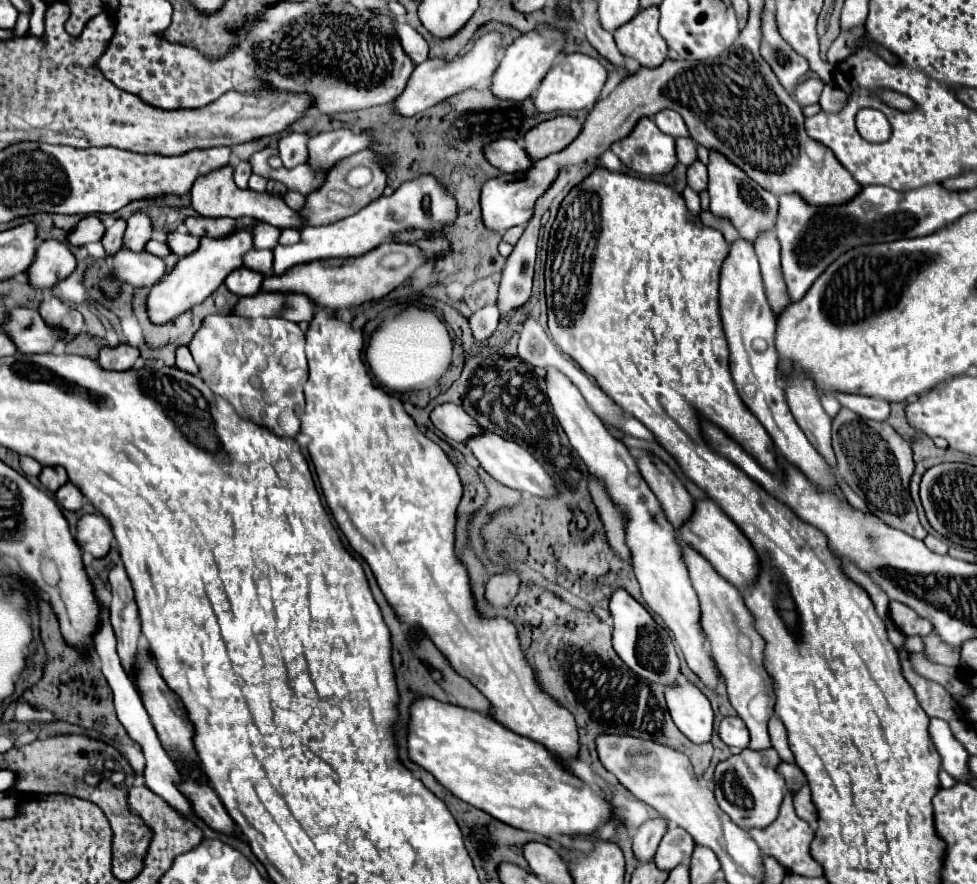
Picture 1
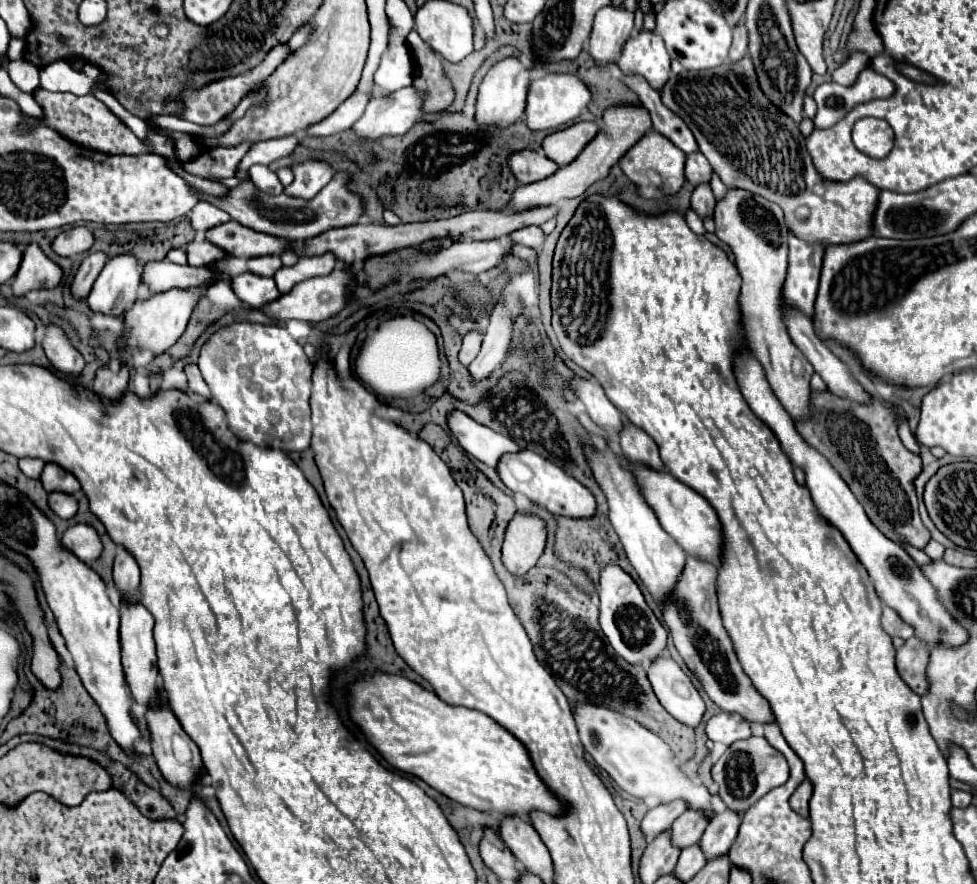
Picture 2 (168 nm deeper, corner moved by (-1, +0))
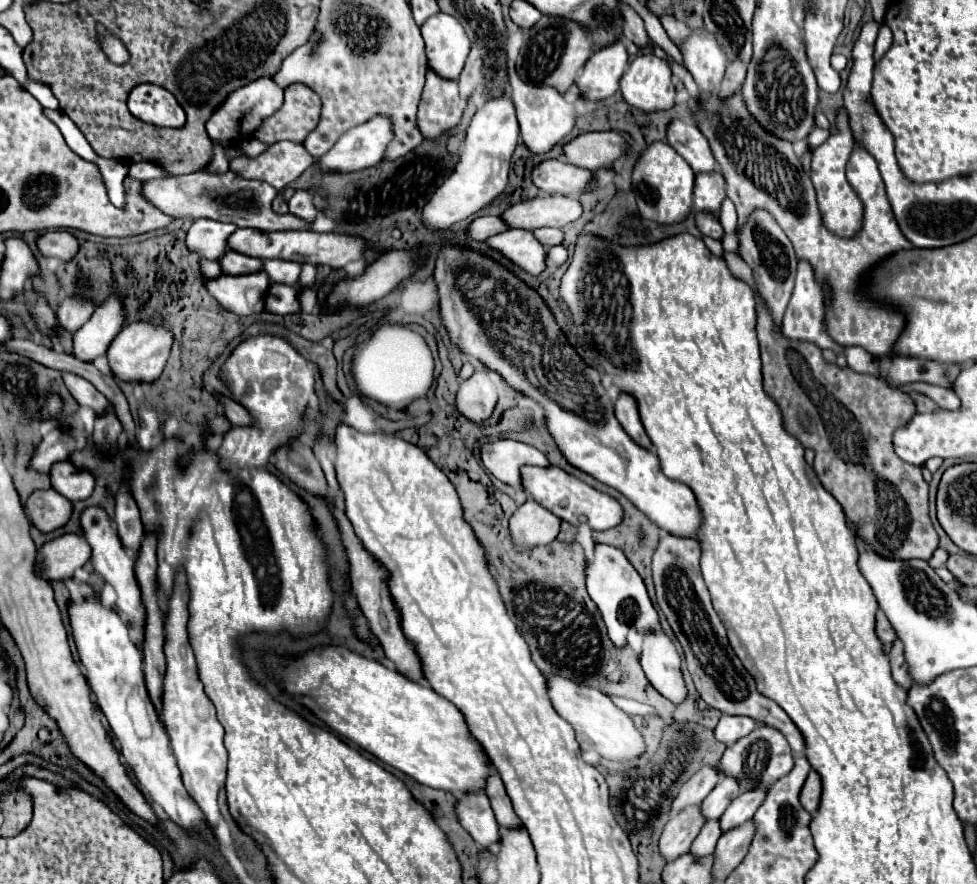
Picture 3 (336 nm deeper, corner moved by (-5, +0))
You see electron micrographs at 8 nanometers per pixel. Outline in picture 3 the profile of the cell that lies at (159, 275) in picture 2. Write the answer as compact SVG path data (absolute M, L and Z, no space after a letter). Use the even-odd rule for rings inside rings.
M266 272L248 276L222 276L208 280L208 292L230 312L238 316L250 316L264 312L264 298L270 288Z

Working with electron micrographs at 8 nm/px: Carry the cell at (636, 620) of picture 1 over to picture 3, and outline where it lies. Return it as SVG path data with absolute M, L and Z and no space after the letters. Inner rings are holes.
M596 544L594 546L594 558L586 560L584 572L586 572L588 594L596 602L596 606L598 606L598 610L606 622L610 640L616 646L626 644L628 628L636 628L640 634L646 634L646 630L660 630L658 614L656 614L656 610L648 598L646 586L622 550L608 546L608 544Z

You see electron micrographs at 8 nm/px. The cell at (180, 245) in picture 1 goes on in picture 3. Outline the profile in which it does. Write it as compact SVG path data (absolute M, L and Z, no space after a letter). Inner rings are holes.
M228 250L228 254L224 254L224 258L220 260L222 270L226 274L232 276L240 276L240 274L254 274L262 270L262 260L260 258L252 258L252 256L244 256L240 252L232 252Z

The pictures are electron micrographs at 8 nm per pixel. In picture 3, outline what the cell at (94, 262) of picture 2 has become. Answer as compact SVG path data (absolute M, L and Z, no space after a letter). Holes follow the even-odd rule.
M64 298L58 304L56 310L56 318L60 322L60 326L68 332L76 332L82 324L88 322L88 318L94 312L94 304L90 300L82 300L82 298Z

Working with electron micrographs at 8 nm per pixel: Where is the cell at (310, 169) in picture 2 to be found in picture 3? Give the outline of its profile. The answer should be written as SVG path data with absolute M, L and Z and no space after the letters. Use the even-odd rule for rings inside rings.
M296 192L290 198L288 208L290 208L290 214L294 214L298 218L304 218L304 222L308 222L308 224L314 224L314 220L316 220L316 208L312 206L312 198L308 198L308 194Z

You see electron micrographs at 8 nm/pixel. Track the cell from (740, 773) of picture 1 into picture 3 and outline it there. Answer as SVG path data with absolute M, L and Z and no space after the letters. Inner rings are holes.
M758 726L748 736L740 738L732 746L728 746L720 760L720 768L724 770L724 774L736 776L740 780L740 788L744 792L754 790L754 788L772 786L776 780L780 780L784 774L788 774L792 770L792 766L794 766L794 760L792 760L790 746L788 746L784 734L780 734L780 730L774 730L772 726Z

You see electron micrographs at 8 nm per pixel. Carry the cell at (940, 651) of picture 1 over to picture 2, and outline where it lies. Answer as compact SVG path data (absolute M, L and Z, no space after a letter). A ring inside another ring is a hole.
M908 638L896 654L896 668L902 680L920 696L928 694L930 682L926 678L926 666L930 660L930 648L920 638Z

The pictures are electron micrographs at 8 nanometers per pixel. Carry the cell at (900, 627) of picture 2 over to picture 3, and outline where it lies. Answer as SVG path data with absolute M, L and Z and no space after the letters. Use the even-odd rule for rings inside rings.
M882 610L876 612L876 636L878 636L880 642L886 644L886 646L896 640L896 634L894 634L894 630L892 630L890 622L886 620L886 616L884 616Z

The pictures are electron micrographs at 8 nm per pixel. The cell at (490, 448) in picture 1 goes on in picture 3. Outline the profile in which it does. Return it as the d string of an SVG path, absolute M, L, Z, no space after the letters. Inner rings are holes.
M536 466L524 468L524 490L530 492L532 498L544 508L548 508L552 514L574 526L586 522L592 530L610 530L616 528L624 518L624 510L616 498L594 490L592 486L574 478L572 474L560 470L558 466L550 466L548 470L540 470Z

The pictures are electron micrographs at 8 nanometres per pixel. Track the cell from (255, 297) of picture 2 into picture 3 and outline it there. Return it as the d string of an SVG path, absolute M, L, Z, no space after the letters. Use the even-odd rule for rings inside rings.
M272 284L272 290L266 298L266 310L286 316L286 314L298 314L300 312L300 288L298 286L280 286Z

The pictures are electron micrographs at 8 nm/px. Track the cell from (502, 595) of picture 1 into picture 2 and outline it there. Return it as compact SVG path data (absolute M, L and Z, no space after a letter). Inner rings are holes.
M516 514L506 528L502 564L514 576L524 576L540 558L546 544L546 528L538 516Z

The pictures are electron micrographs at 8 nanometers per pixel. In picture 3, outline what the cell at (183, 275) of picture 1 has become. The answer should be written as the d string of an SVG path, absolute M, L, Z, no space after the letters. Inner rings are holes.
M148 322L124 326L106 352L108 366L112 374L122 382L154 382L164 370L170 344L172 344L172 334L168 334L168 330L164 330L162 326L154 326Z

